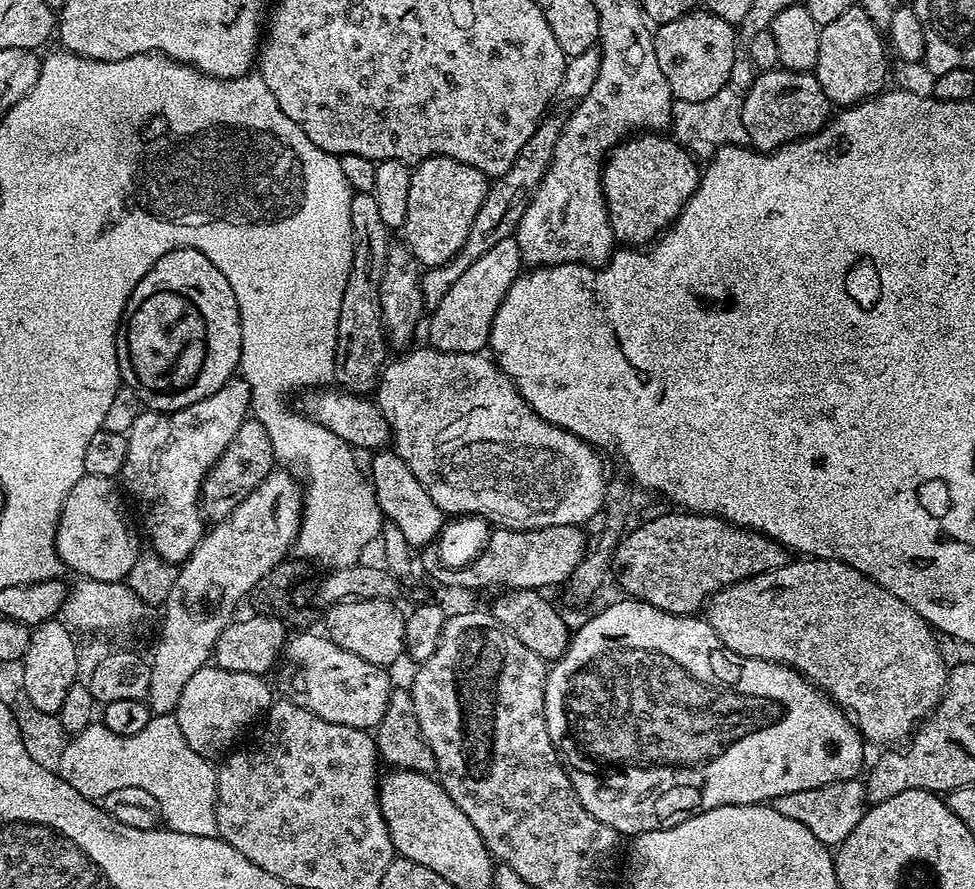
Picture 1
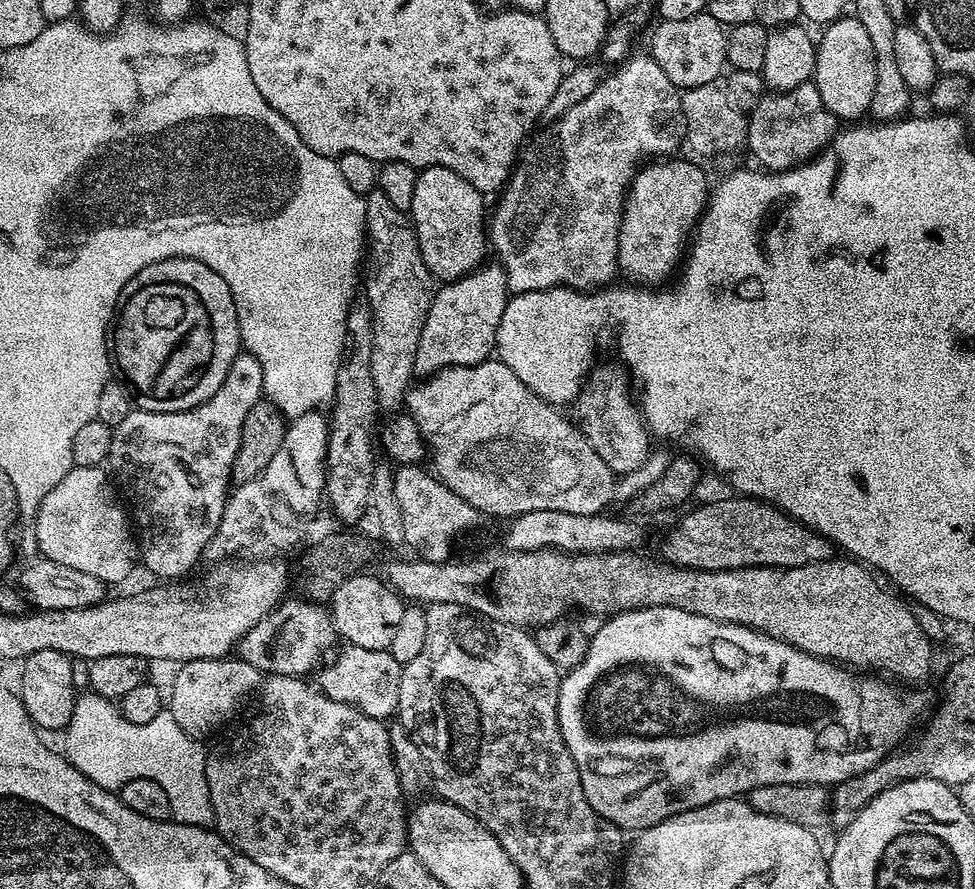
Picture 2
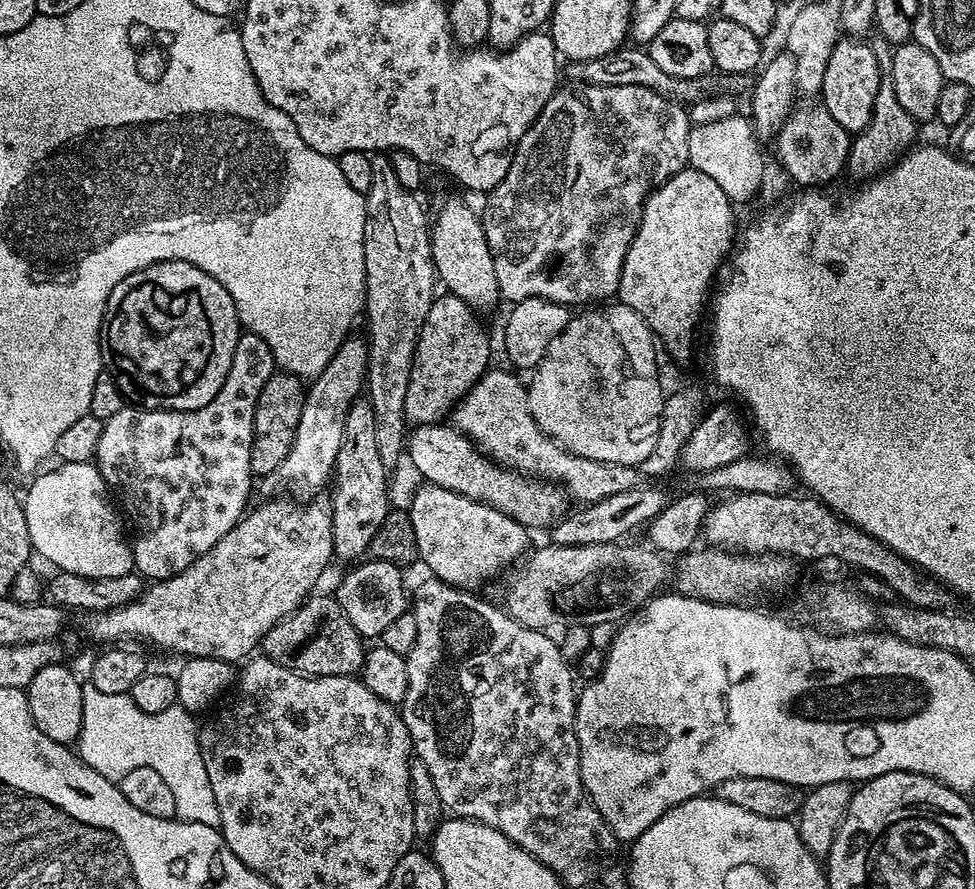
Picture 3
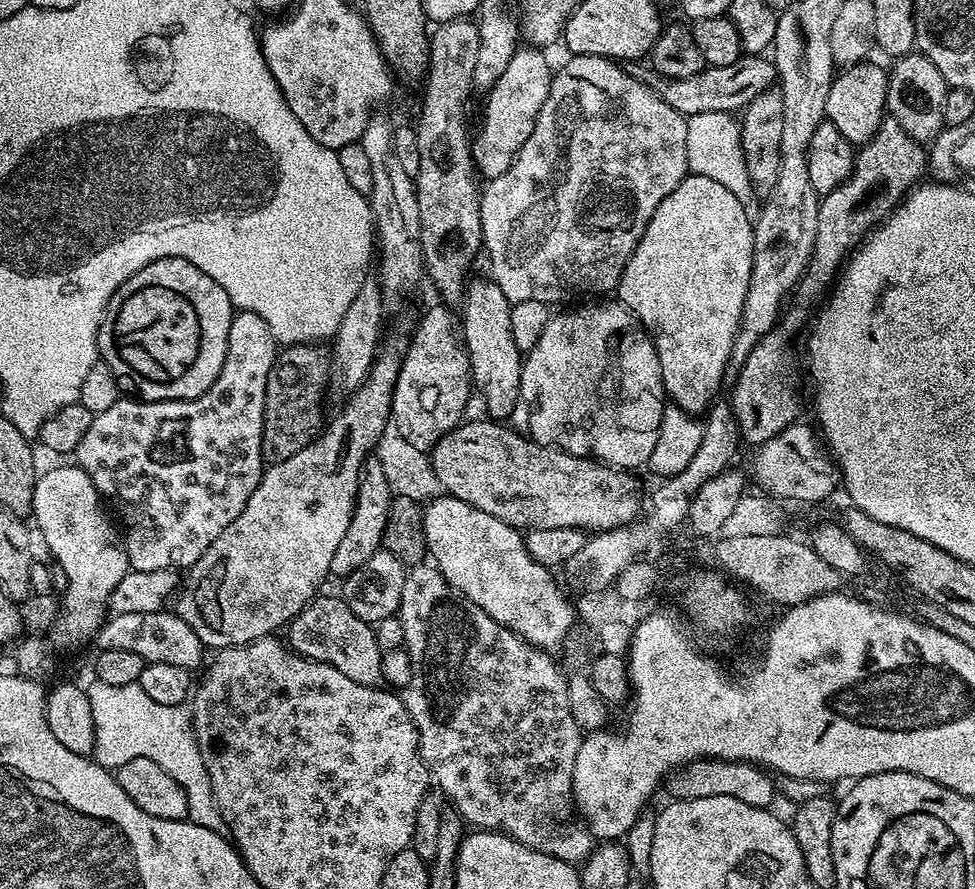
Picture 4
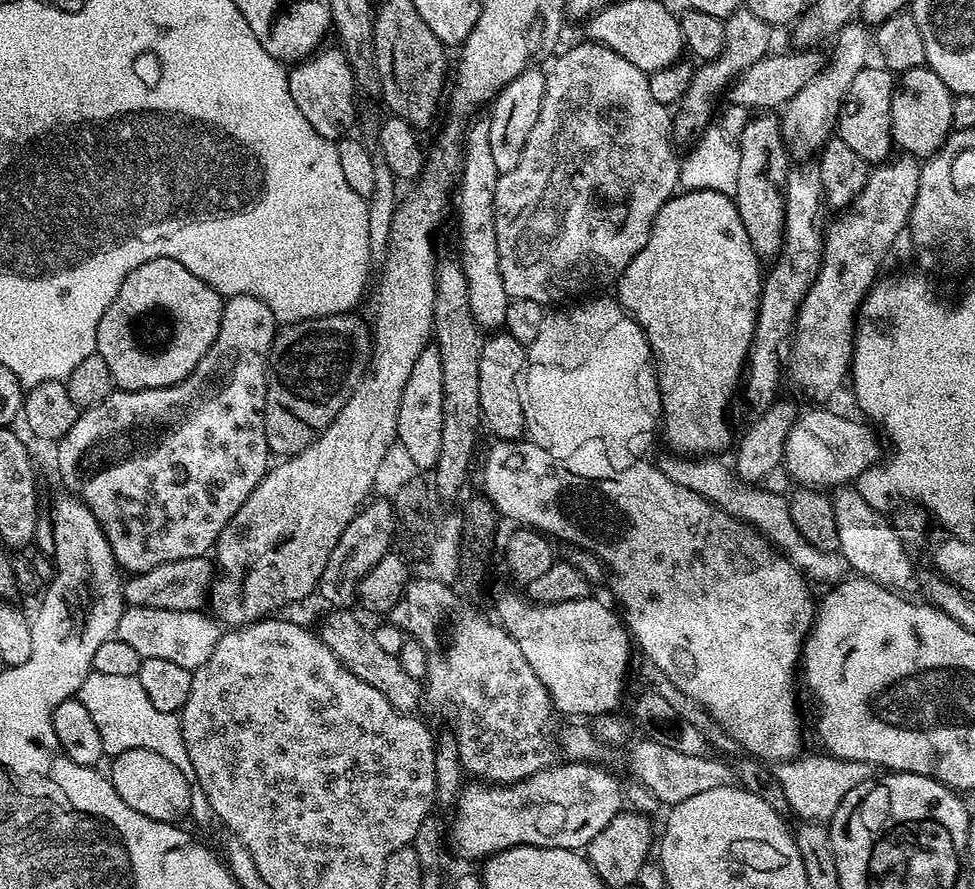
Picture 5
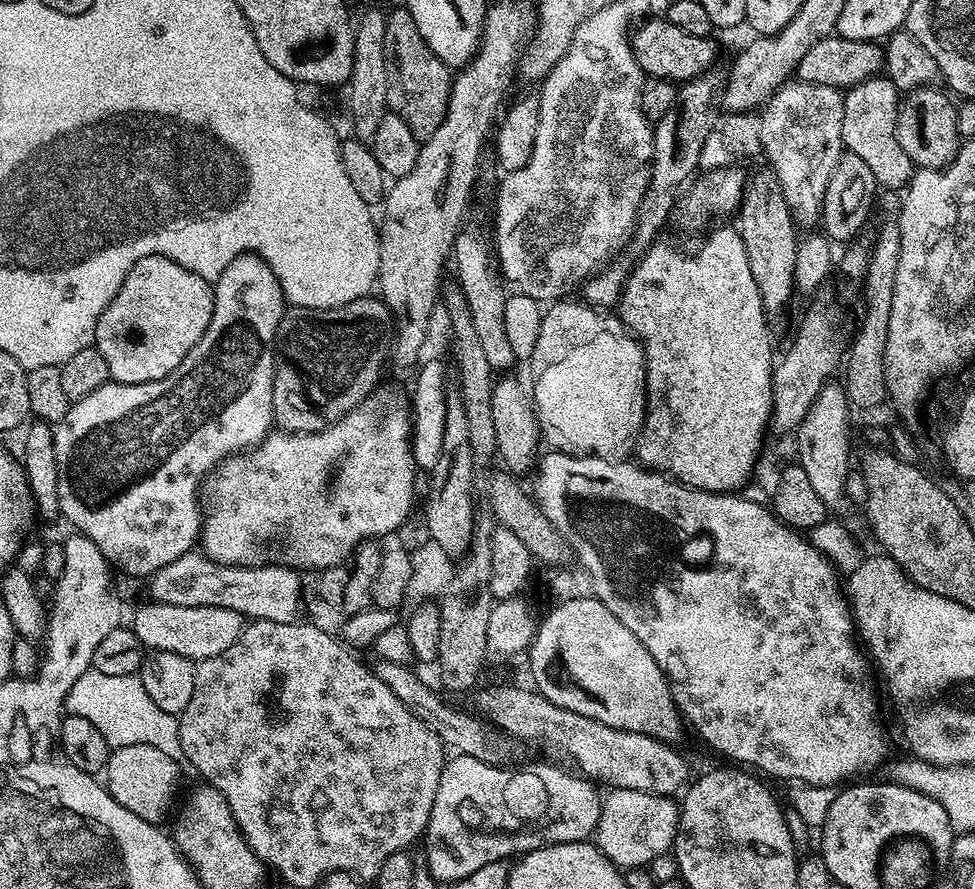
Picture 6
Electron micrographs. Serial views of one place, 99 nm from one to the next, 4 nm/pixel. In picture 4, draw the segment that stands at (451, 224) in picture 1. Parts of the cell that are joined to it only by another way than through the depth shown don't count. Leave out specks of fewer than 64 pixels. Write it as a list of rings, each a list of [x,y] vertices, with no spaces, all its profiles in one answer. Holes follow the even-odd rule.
[[[495,280],[467,281],[462,309],[462,339],[468,349],[468,361],[472,367],[472,382],[475,391],[480,391],[484,399],[484,408],[489,417],[497,422],[507,421],[507,416],[515,410],[520,399],[520,369],[522,367],[522,353],[514,342],[514,334],[510,330],[510,314],[512,304],[502,294]]]

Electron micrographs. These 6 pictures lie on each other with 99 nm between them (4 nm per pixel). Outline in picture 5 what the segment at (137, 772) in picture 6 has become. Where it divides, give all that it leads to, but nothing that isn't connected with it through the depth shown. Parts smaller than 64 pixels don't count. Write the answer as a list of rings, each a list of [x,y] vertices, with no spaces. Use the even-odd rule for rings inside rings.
[[[126,750],[111,761],[110,779],[118,798],[130,806],[130,810],[138,810],[138,814],[146,814],[146,818],[157,820],[163,824],[181,823],[183,816],[192,811],[192,785],[182,775],[182,770],[174,766],[174,762],[166,762],[162,754],[154,754],[154,750]]]

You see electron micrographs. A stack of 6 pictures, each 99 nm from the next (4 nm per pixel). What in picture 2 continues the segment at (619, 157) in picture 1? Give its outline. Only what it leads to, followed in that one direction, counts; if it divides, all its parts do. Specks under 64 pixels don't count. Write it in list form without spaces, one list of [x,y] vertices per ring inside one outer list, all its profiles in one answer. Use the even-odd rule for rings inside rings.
[[[668,158],[641,167],[632,179],[632,187],[624,202],[616,262],[619,271],[637,280],[632,282],[640,286],[663,285],[660,283],[675,270],[676,263],[678,268],[690,233],[703,217],[710,199],[710,184],[708,188],[703,170],[688,160],[676,159]]]

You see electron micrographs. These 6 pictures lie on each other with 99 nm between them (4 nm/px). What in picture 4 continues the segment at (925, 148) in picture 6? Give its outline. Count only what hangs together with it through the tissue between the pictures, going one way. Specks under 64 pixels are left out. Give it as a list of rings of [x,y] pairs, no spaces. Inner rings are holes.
[[[919,50],[901,56],[888,72],[887,115],[892,116],[910,138],[921,142],[931,142],[944,131],[942,106],[946,103],[949,84],[942,78],[938,66]]]

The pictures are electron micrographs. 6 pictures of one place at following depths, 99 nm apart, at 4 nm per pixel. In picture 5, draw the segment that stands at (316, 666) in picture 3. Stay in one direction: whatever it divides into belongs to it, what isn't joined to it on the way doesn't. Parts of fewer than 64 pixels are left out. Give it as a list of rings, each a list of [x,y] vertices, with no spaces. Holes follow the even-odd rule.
[[[332,610],[329,613],[329,616],[321,622],[320,628],[318,627],[318,635],[323,644],[330,646],[338,662],[342,662],[342,666],[346,666],[350,674],[358,674],[362,682],[374,686],[374,690],[378,690],[378,694],[383,694],[386,702],[390,702],[390,706],[394,706],[399,712],[415,713],[416,707],[420,704],[420,696],[422,700],[421,681],[415,680],[410,674],[406,674],[406,670],[402,670],[399,656],[386,654],[386,650],[379,648],[372,628],[364,625],[355,616],[355,611]]]

